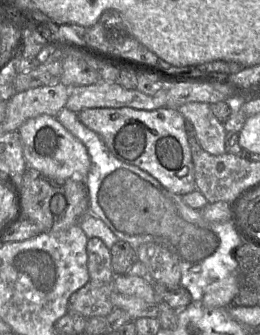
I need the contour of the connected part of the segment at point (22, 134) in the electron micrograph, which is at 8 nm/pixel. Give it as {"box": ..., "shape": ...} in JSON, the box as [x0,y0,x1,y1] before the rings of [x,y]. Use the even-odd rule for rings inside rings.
{"box":[17,115,91,181],"shape":[[[40,115],[24,122],[17,130],[27,168],[53,180],[83,181],[90,171],[91,160],[84,144],[72,135],[56,117]]]}

